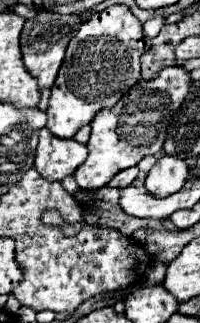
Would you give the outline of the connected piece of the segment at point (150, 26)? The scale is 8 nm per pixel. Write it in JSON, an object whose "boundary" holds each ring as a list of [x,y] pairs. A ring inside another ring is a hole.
{"boundary":[[[153,16],[153,18],[149,18],[147,22],[145,22],[145,34],[149,36],[149,38],[155,38],[157,34],[159,34],[159,30],[161,30],[161,26],[165,24],[165,16]]]}

